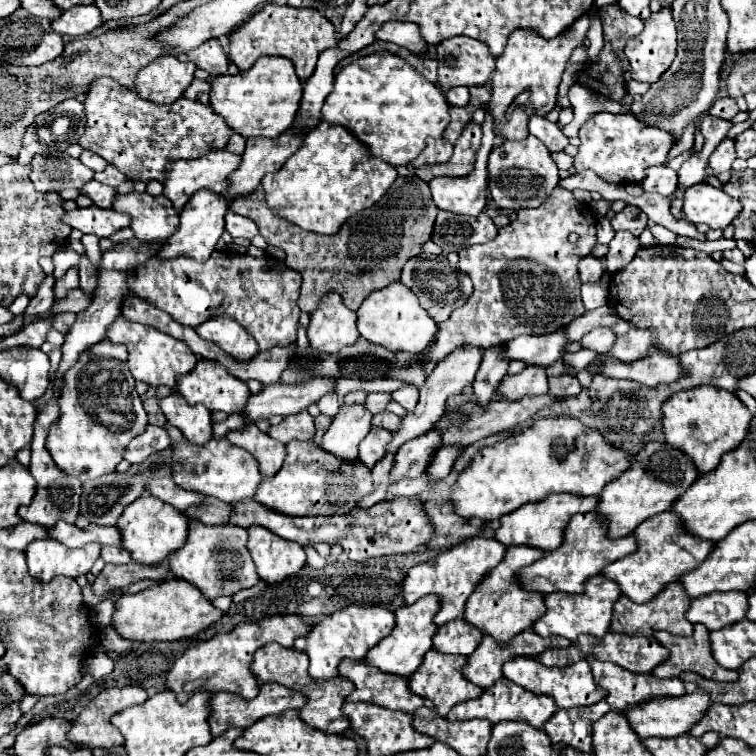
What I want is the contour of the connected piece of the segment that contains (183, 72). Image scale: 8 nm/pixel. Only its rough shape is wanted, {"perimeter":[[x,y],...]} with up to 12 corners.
{"perimeter":[[165,54],[139,70],[135,90],[173,104],[193,82],[195,64]]}

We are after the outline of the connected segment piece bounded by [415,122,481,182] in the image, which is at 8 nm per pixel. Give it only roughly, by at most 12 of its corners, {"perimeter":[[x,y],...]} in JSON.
{"perimeter":[[469,122],[449,162],[417,168],[425,182],[435,176],[467,176],[481,146],[481,126]]}

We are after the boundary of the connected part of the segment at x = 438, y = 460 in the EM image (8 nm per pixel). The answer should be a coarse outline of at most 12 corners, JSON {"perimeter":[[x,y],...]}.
{"perimeter":[[441,446],[427,468],[433,480],[447,478],[459,446]]}

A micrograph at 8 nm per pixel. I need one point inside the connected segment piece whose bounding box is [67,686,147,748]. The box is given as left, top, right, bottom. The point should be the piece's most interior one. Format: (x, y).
(93, 729)

